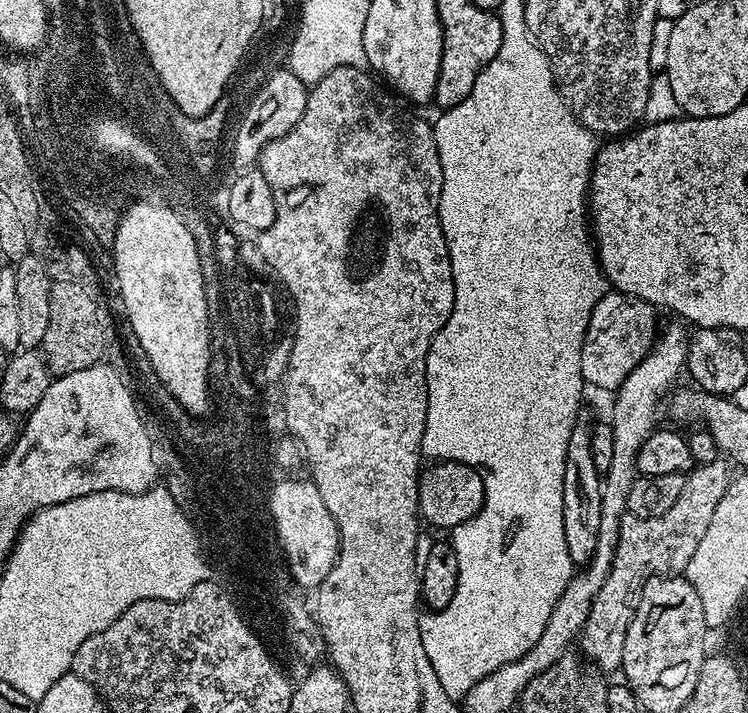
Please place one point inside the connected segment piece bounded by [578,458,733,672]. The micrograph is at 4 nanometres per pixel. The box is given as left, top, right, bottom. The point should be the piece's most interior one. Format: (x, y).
(647, 547)

